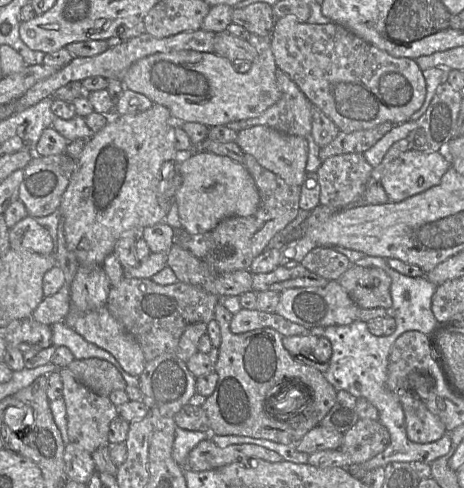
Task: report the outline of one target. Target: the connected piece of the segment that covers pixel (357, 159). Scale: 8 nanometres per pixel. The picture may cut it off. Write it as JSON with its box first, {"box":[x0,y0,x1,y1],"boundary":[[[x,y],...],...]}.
{"box":[316,153,374,210],"boundary":[[[348,153],[329,157],[316,174],[320,184],[320,204],[342,210],[360,200],[374,168],[363,153]]]}

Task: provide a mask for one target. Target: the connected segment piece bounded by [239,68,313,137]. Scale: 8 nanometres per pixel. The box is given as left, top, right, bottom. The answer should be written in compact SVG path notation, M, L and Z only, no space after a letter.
M279 68L276 81L281 98L255 118L239 121L241 128L267 126L279 132L307 137L312 130L312 103L297 84Z

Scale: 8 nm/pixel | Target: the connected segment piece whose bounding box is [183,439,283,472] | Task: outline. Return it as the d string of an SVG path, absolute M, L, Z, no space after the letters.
M212 440L199 442L188 454L184 471L206 471L219 469L238 460L260 458L269 462L280 462L282 456L277 452L255 444L232 444L221 448Z

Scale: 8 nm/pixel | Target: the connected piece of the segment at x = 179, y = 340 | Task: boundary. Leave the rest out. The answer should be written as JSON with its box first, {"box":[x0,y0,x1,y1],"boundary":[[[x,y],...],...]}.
{"box":[106,277,221,362],"boundary":[[[123,277],[116,286],[110,287],[106,306],[111,315],[139,343],[146,362],[163,353],[173,353],[187,362],[198,351],[199,339],[206,333],[208,323],[214,319],[214,308],[220,301],[221,298],[215,294],[179,281],[170,285],[159,285],[151,278]]]}

